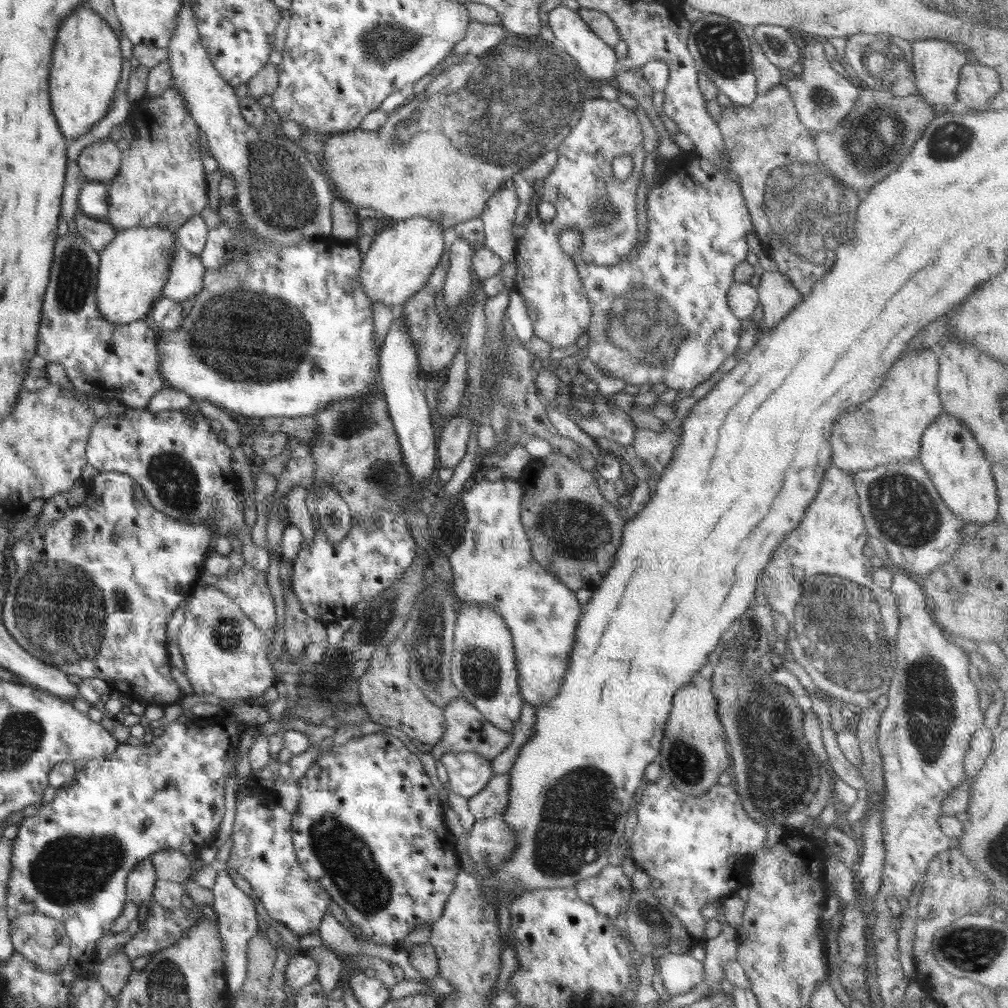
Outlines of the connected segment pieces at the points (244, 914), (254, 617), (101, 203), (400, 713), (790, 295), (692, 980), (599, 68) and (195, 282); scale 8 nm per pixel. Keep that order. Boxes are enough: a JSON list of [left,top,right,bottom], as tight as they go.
[[211,866,259,994],[197,565,276,634],[77,175,109,220],[359,632,446,753],[757,271,804,329],[657,953,704,996],[549,4,618,80],[164,245,206,301]]

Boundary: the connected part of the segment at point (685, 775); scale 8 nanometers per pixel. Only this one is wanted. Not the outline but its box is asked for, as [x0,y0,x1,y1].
[658,683,730,796]

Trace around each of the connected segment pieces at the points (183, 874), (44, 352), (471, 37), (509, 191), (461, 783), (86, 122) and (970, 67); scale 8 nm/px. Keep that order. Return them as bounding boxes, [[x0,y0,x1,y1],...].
[[151,850,195,885],[35,231,176,410],[451,20,509,61],[479,183,519,263],[441,752,494,799],[49,6,122,140],[956,61,1001,112]]

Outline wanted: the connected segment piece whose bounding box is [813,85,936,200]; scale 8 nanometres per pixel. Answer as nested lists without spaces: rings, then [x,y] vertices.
[[[862,85],[859,97],[845,119],[839,122],[833,131],[815,133],[813,139],[819,160],[826,168],[830,169],[836,178],[839,178],[843,184],[846,184],[863,200],[869,189],[896,172],[903,159],[908,156],[914,143],[924,135],[923,132],[926,127],[935,119],[936,114],[934,112],[934,107],[919,94],[896,96],[893,90],[882,92]]]

